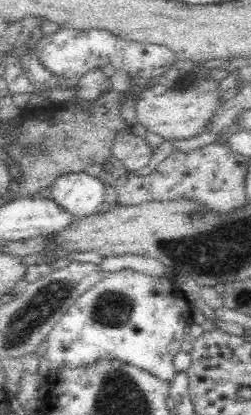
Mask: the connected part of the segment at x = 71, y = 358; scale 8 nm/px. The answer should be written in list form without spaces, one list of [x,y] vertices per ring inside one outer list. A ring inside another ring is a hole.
[[[132,269],[108,273],[101,281],[83,292],[53,326],[44,352],[44,359],[49,361],[49,373],[53,376],[65,365],[87,367],[97,359],[117,359],[144,369],[169,385],[177,373],[173,359],[182,351],[181,343],[185,341],[186,330],[192,321],[191,313],[191,306],[180,291],[174,274],[168,277],[152,276],[151,273],[136,272]]]

